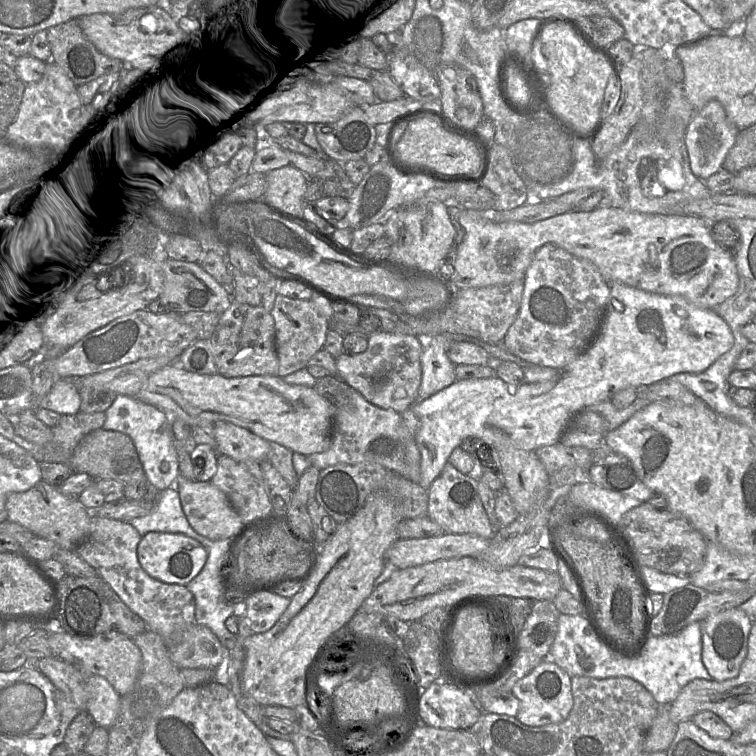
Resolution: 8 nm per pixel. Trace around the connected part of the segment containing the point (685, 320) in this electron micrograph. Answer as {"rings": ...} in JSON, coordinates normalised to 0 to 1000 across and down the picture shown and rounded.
{"rings":[[[816,373],[806,376],[807,390],[790,443],[765,471],[762,471],[749,485],[739,489],[737,499],[724,504],[706,507],[692,504],[685,509],[673,508],[657,497],[643,501],[603,503],[595,511],[582,516],[561,529],[553,529],[545,537],[545,541],[554,556],[554,566],[550,573],[550,586],[557,601],[557,634],[554,639],[557,644],[566,649],[575,634],[583,627],[589,614],[594,610],[598,597],[603,591],[608,590],[616,579],[627,578],[636,581],[644,587],[652,589],[657,597],[683,589],[696,597],[709,598],[709,595],[714,591],[731,589],[739,585],[745,571],[765,545],[778,541],[787,533],[808,529],[810,524],[813,521],[813,517],[820,517],[831,512],[854,512],[874,503],[886,500],[896,493],[927,493],[938,487],[954,470],[968,460],[971,455],[971,446],[967,435],[960,425],[943,409],[926,407],[901,392],[873,390]]]}

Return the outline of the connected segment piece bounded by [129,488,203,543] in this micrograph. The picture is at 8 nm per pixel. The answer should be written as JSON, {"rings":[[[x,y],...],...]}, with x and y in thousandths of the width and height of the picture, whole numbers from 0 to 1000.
{"rings":[[[222,646],[209,653],[209,665],[200,679],[175,687],[171,690],[187,709],[200,702],[238,705],[266,717],[267,708],[261,705],[249,690],[241,672],[234,646]]]}

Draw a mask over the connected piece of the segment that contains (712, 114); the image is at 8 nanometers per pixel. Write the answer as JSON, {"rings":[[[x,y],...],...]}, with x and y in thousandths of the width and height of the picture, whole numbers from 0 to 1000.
{"rings":[[[948,132],[935,135],[921,147],[910,165],[905,187],[917,230],[933,239],[955,222],[956,213],[971,192],[978,172],[963,157],[959,144]]]}

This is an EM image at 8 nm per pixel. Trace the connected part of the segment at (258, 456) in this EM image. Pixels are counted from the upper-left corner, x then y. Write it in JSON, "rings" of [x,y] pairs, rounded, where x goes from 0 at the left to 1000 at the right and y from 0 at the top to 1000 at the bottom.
{"rings":[[[296,557],[284,560],[282,569],[290,602],[300,602],[312,610],[345,612],[354,608],[357,585],[331,569]]]}

